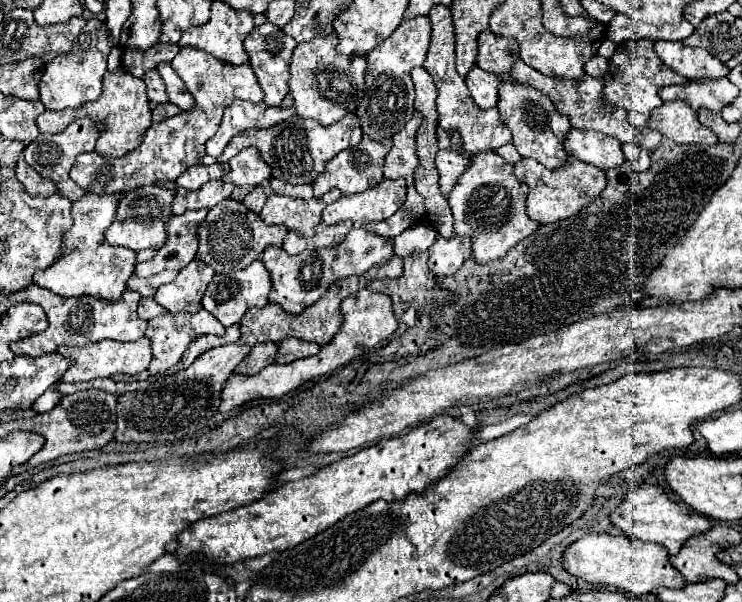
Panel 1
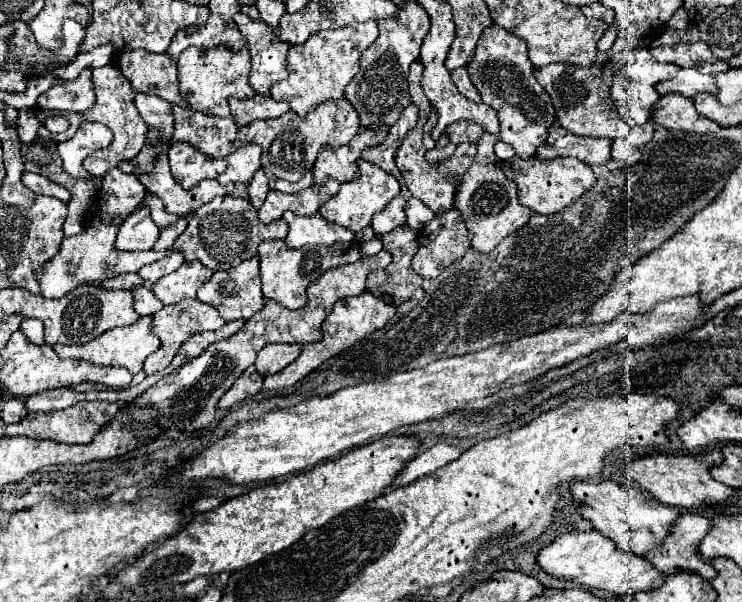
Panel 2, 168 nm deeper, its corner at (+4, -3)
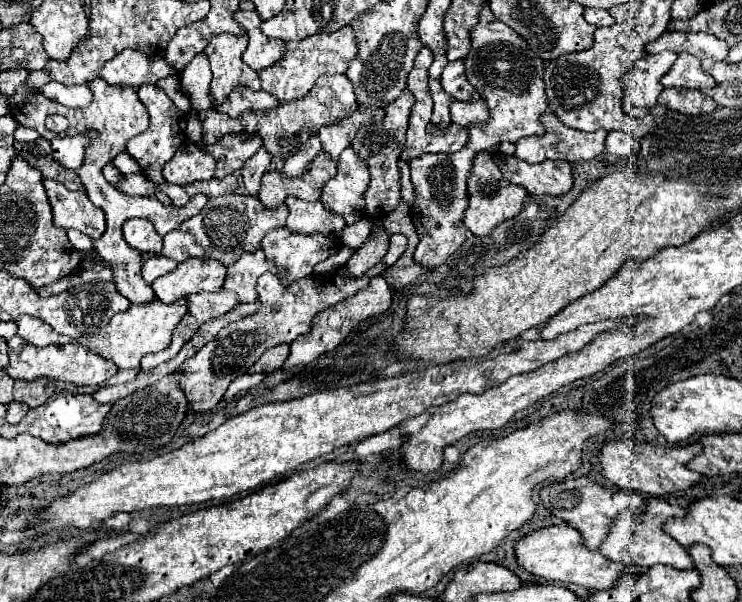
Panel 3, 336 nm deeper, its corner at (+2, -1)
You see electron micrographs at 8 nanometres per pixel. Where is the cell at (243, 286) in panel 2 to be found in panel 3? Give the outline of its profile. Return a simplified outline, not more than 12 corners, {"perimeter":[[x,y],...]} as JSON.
{"perimeter":[[259,248],[227,266],[223,288],[257,300],[257,278],[273,268]]}

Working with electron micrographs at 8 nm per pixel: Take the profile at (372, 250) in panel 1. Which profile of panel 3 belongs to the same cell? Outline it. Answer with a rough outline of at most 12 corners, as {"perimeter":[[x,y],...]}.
{"perimeter":[[269,232],[261,248],[289,280],[341,248],[321,234]]}

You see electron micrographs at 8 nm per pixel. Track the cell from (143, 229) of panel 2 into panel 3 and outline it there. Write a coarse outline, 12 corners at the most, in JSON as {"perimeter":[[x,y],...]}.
{"perimeter":[[145,218],[123,224],[125,242],[141,254],[161,252],[163,242]]}

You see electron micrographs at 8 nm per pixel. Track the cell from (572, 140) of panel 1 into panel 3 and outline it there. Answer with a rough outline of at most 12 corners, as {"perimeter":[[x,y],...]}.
{"perimeter":[[551,112],[543,136],[517,140],[515,156],[585,162],[603,152],[607,132],[573,130]]}

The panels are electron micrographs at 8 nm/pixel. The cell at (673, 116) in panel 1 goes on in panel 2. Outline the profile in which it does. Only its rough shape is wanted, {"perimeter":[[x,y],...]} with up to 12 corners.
{"perimeter":[[683,94],[661,96],[651,122],[667,130],[717,132]]}

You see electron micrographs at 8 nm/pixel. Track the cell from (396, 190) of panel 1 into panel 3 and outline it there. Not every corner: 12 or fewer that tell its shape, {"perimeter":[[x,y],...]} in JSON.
{"perimeter":[[351,148],[323,186],[327,210],[353,224],[365,216],[367,164]]}

